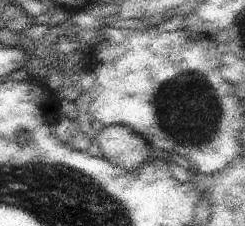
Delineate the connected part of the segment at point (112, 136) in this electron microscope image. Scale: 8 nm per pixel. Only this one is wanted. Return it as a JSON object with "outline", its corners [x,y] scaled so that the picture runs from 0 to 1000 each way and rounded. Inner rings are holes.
{"outline":[[[502,549],[420,562],[392,597],[388,628],[420,664],[420,695],[527,761],[567,752],[584,726],[620,708],[620,642]]]}

